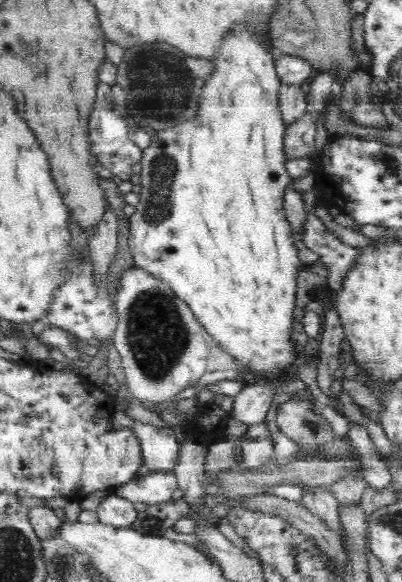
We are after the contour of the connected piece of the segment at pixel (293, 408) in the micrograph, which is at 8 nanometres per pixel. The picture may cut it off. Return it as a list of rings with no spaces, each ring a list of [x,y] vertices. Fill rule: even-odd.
[[[291,399],[279,404],[275,421],[284,435],[308,446],[308,451],[338,438],[320,410],[312,409],[308,400]]]

